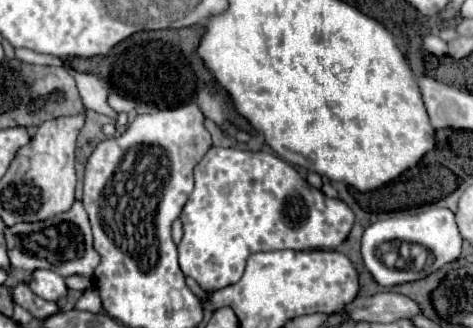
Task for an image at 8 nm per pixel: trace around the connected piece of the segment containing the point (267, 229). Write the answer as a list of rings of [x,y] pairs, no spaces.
[[[211,147],[195,167],[195,189],[181,211],[181,223],[181,271],[193,277],[203,289],[221,289],[241,279],[249,253],[279,249],[329,249],[341,245],[349,237],[355,215],[345,201],[325,197],[319,189],[305,183],[305,179],[301,179],[289,163],[267,151]]]

